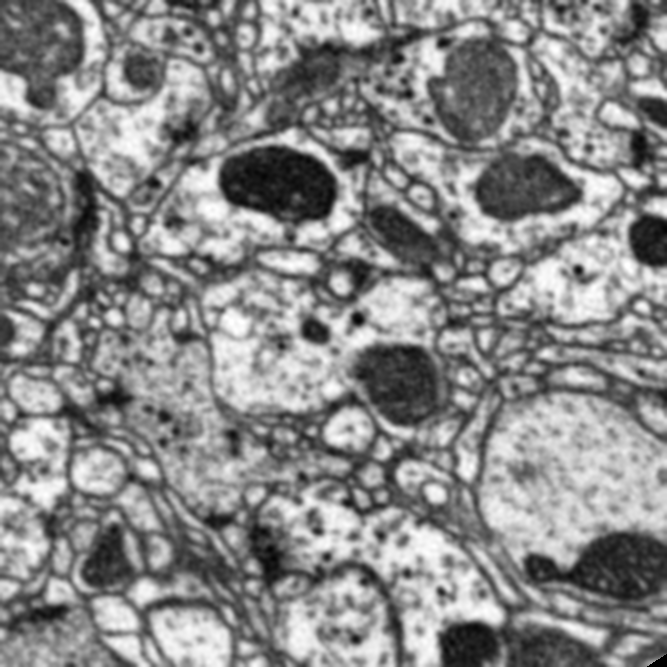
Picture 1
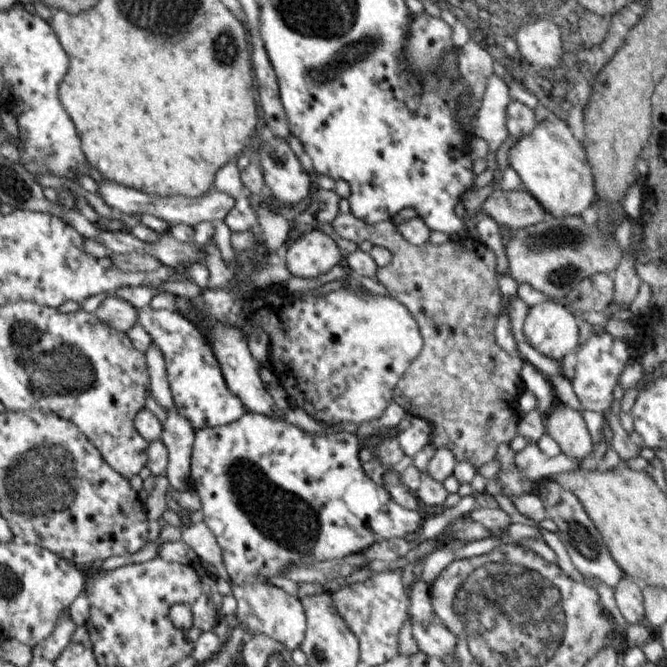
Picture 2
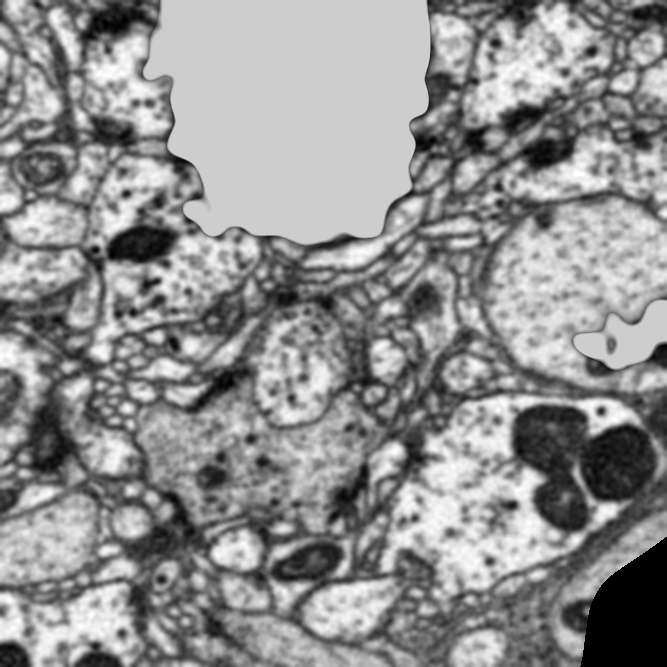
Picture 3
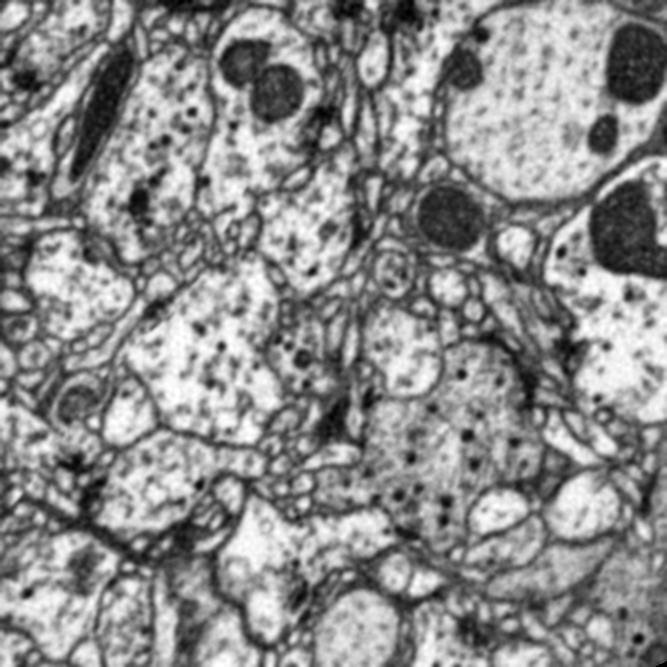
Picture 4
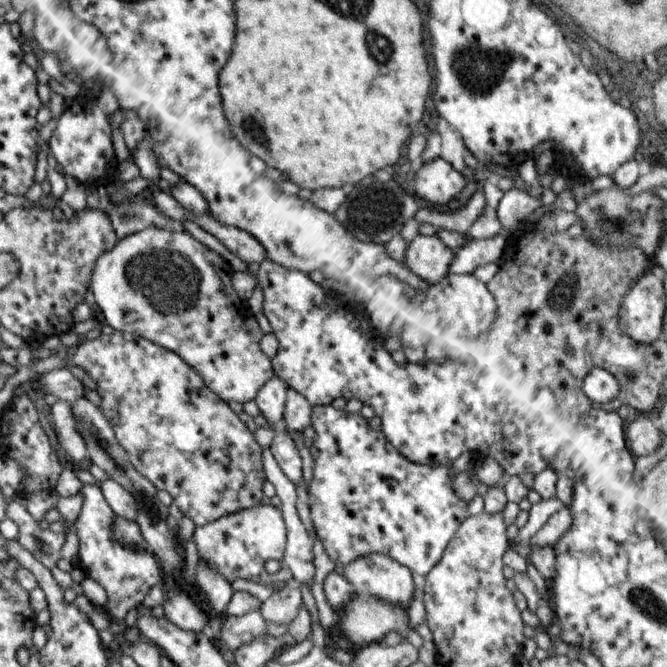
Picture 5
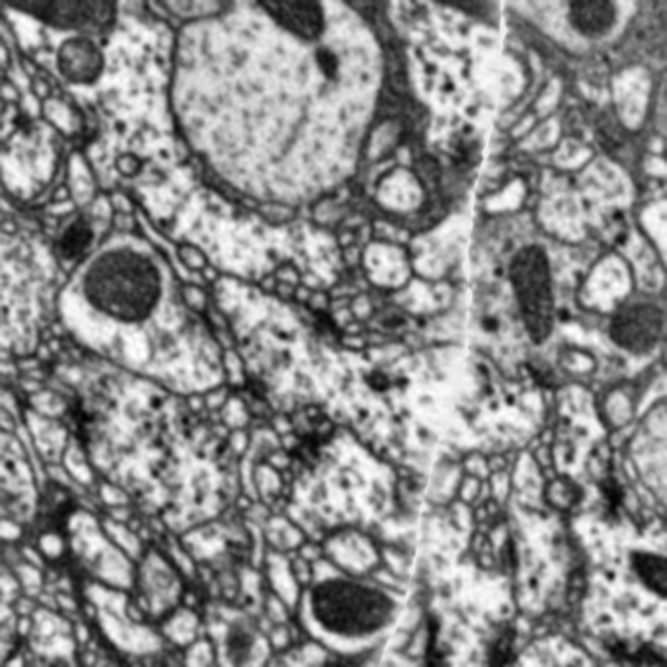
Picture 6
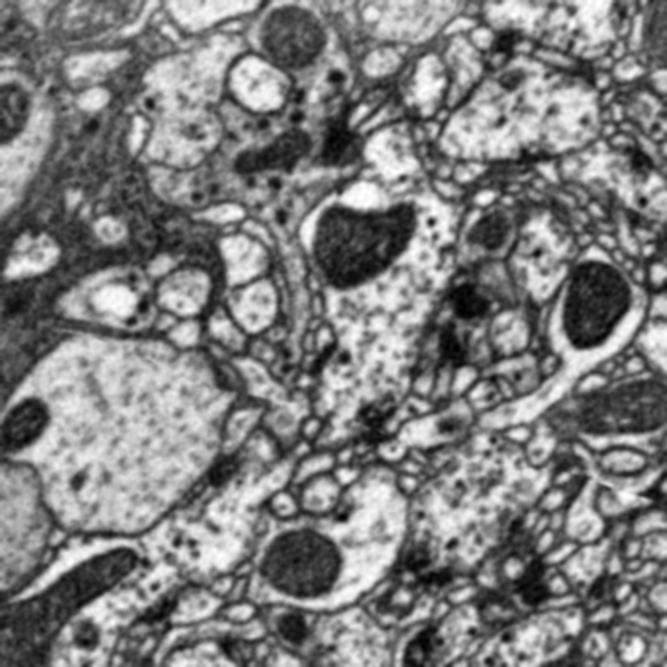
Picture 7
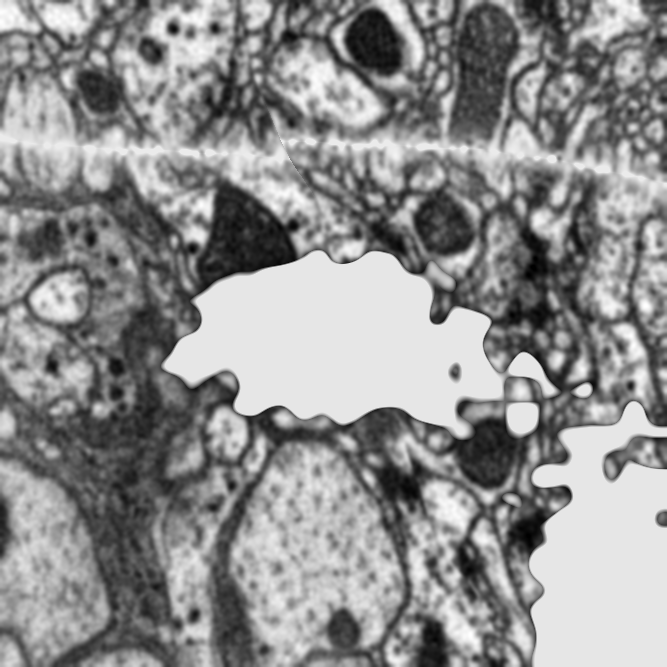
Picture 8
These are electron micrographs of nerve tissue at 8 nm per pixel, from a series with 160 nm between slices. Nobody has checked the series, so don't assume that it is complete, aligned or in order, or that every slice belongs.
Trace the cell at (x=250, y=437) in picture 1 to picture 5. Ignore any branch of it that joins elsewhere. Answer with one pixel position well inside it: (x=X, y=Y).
(x=549, y=332)

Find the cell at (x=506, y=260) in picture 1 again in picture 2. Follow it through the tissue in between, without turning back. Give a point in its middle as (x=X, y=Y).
(x=115, y=311)

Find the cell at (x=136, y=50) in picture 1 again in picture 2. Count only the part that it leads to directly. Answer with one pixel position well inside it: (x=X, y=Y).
(x=331, y=649)

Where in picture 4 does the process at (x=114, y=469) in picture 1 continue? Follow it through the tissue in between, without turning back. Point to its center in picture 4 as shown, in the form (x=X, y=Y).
(x=498, y=509)

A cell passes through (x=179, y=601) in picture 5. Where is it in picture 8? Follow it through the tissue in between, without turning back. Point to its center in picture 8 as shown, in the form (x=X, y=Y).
(x=525, y=91)

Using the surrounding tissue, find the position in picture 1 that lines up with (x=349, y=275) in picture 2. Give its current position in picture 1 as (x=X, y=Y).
(x=303, y=425)

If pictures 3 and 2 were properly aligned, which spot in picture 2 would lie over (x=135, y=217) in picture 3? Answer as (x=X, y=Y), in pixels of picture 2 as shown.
(x=289, y=550)

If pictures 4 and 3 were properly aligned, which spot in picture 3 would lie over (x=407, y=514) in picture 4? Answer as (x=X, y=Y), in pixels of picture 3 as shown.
(x=182, y=492)

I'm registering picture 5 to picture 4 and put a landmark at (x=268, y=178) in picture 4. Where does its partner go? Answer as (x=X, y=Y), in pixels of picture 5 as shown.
(x=249, y=355)

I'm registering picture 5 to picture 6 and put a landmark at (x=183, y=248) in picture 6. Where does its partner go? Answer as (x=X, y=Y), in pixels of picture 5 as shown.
(x=238, y=240)

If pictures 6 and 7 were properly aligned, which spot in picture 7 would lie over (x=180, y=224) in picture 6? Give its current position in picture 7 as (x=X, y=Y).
(x=246, y=523)

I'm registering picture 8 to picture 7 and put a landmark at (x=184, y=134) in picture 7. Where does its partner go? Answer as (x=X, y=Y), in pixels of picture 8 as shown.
(x=84, y=383)

